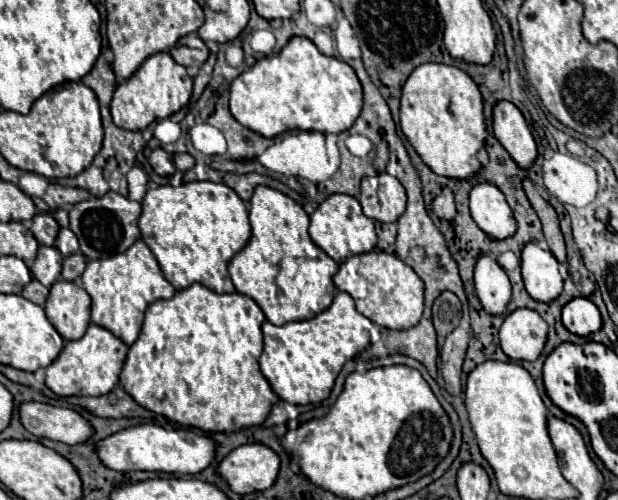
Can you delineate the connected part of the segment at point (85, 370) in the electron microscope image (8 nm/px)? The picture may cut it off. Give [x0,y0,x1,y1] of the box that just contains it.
[46,323,128,397]

